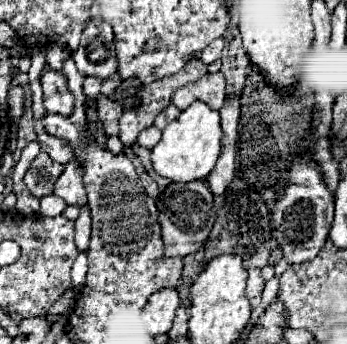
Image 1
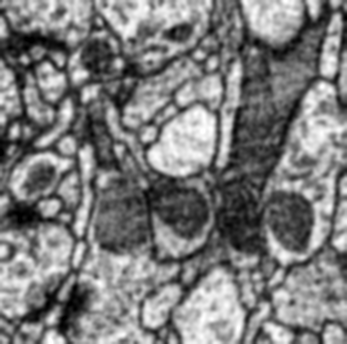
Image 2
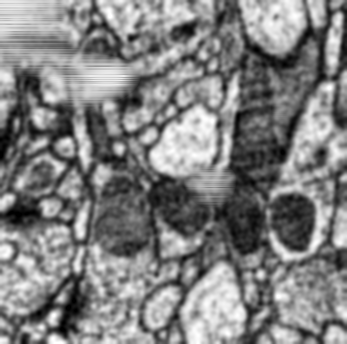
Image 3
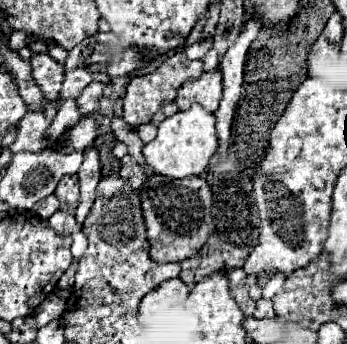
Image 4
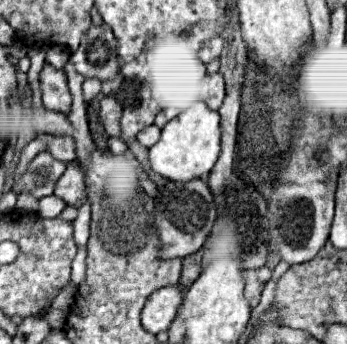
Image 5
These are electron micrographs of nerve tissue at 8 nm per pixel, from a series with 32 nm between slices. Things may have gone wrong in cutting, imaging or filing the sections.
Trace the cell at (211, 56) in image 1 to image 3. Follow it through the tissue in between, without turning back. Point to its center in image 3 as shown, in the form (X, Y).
(212, 46)

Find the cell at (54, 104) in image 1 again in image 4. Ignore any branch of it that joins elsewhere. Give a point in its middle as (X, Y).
(49, 74)

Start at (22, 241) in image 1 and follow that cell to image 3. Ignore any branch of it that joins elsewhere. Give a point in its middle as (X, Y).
(24, 288)

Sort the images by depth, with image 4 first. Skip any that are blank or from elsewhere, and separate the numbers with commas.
4, 2, 3, 5, 1

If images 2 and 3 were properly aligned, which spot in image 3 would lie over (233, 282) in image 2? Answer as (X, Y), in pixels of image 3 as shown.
(233, 282)

